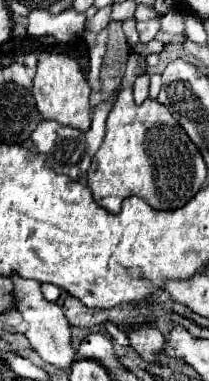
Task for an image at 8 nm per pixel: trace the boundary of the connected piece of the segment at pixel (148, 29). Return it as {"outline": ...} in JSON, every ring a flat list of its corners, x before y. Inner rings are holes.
{"outline":[[157,20,140,21,136,23,136,28,139,34,139,41,148,43,153,40,160,30,160,24]]}

